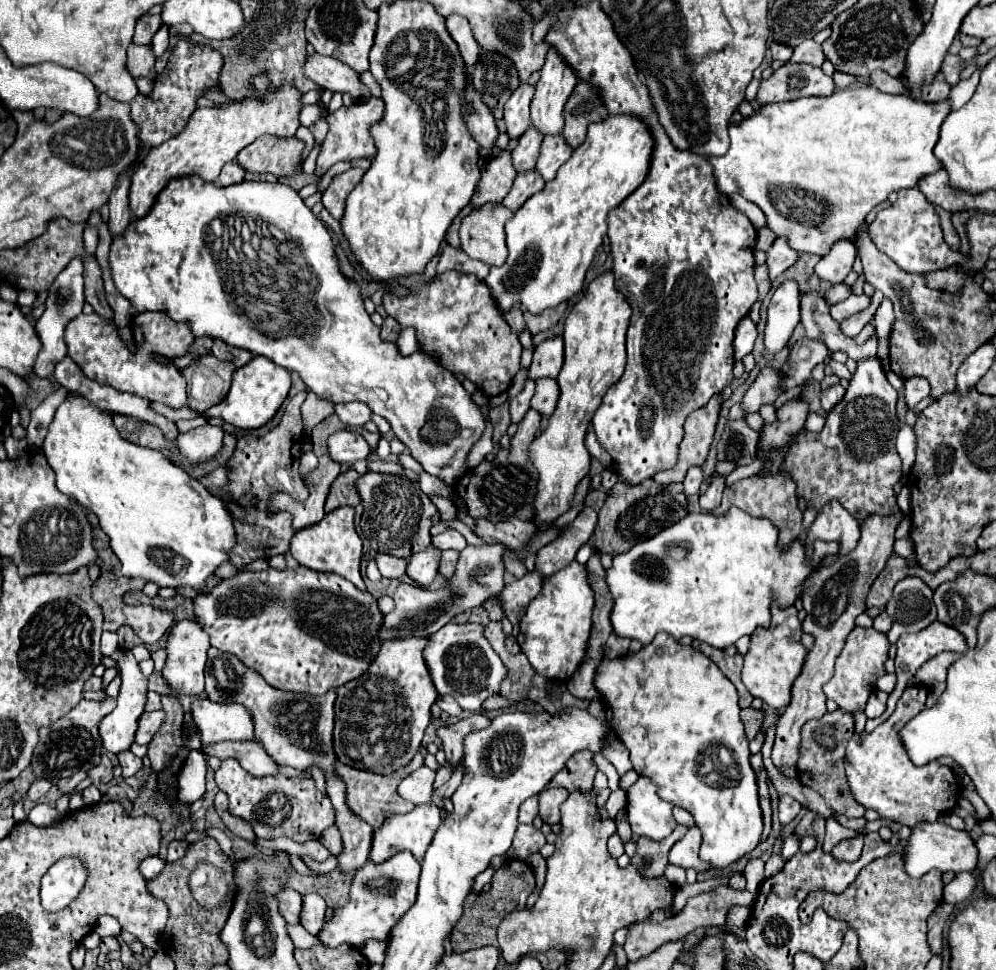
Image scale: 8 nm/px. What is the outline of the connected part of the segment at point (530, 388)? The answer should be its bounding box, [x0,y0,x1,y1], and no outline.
[509,381,535,423]

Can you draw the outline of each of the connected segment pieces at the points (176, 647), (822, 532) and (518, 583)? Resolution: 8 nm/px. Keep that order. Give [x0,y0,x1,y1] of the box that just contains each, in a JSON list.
[[163,619,211,695],[805,499,859,555],[497,571,543,627]]

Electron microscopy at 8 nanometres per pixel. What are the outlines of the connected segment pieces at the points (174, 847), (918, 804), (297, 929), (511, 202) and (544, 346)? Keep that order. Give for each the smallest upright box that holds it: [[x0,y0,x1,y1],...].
[[167,841,187,863],[845,687,961,827],[287,923,317,949],[501,171,545,211],[529,337,563,379]]

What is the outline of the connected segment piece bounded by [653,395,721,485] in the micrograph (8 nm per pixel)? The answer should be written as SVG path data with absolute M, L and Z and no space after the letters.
M715 395L705 407L693 411L687 417L685 437L679 445L679 461L673 469L653 475L655 483L669 485L669 483L683 481L689 467L705 463L709 447L713 443L713 433L715 433L719 409L721 409L721 399L719 399L719 395Z

